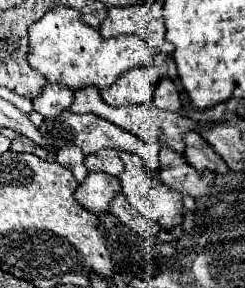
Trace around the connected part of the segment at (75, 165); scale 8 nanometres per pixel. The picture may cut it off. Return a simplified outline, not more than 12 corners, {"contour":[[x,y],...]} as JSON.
{"contour":[[78,146],[56,152],[56,162],[66,166],[82,182],[88,174]]}

